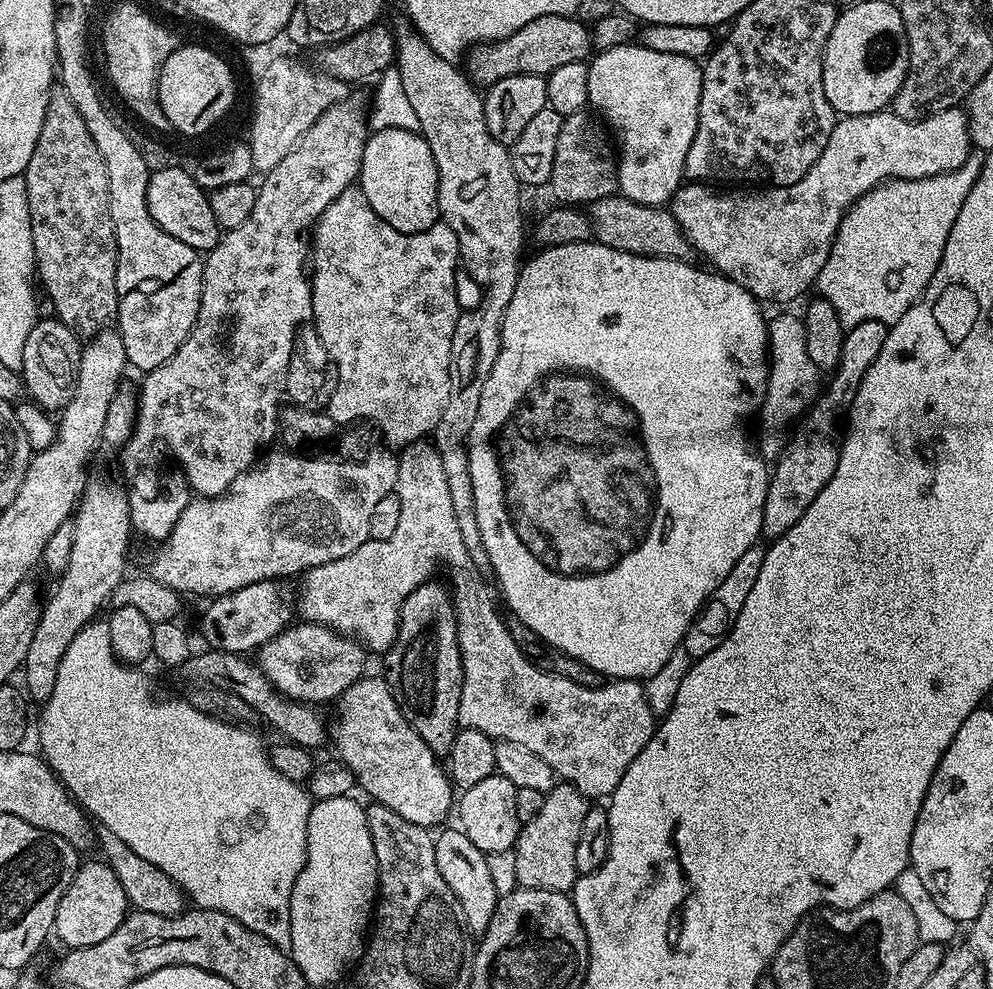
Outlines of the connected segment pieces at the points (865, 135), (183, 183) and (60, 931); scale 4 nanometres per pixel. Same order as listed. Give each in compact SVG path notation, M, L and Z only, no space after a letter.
M963 107L942 110L942 114L925 120L898 118L891 110L840 116L826 150L798 182L785 188L768 186L763 191L744 190L748 192L719 192L716 189L719 187L708 182L684 182L672 195L670 211L689 245L695 251L697 248L720 275L729 276L761 302L773 300L776 304L788 304L815 285L822 266L826 266L838 226L853 202L885 180L917 180L952 172L966 162L973 150L968 114Z
M184 166L170 169L158 169L148 177L146 188L146 206L150 210L150 218L166 230L166 234L174 234L178 242L186 242L198 253L207 254L218 246L222 229L218 218L214 218L214 210L210 210L209 193L198 186L195 175Z
M95 858L81 863L77 868L66 894L58 902L58 910L54 918L54 936L60 939L65 949L94 946L94 942L103 942L122 926L124 917L130 911L126 898L126 890L122 890L122 882L118 882L118 874L105 864L103 859Z

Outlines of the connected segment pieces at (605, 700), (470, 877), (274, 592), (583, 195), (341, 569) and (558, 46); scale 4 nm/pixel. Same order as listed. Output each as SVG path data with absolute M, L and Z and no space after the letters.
M484 584L476 588L476 604L472 600L456 600L456 625L464 667L462 698L458 706L459 727L482 730L495 741L518 742L518 746L534 750L546 766L556 771L561 781L572 784L583 796L611 797L618 782L622 782L622 774L626 774L634 758L642 754L646 742L656 733L658 717L646 698L643 683L609 679L603 686L591 688L536 669L515 645L505 617L496 613L496 604Z
M445 827L441 836L435 837L434 858L438 866L438 874L446 881L446 886L454 890L454 898L458 898L458 906L462 906L462 916L465 925L472 934L482 934L490 926L490 918L494 918L497 895L494 890L493 880L487 865L488 857L459 827Z
M274 580L254 582L242 590L234 590L225 596L215 597L200 620L200 636L209 649L217 652L255 653L266 642L270 642L293 619L294 608L284 604L281 585Z
M582 111L564 117L562 134L558 134L558 151L554 154L550 189L564 206L590 206L596 200L620 192L620 169L613 141L598 123L597 117L588 115L587 111Z
M425 438L403 445L399 449L396 465L398 478L394 494L402 506L402 514L398 517L398 527L395 528L393 536L385 540L370 538L346 558L326 562L317 568L309 568L299 581L299 615L301 612L304 615L301 617L307 623L321 624L341 632L343 636L359 640L372 654L383 654L391 648L398 634L402 602L406 602L406 598L415 588L433 579L432 571L435 570L436 564L449 564L452 568L466 569L470 564L466 554L466 542L462 542L462 530L458 530L458 518L454 518L454 505L450 502L450 489L442 467L442 454L438 454L435 443Z
M539 16L534 22L526 22L522 30L510 34L505 40L490 40L475 45L467 53L468 68L466 72L477 85L491 86L502 78L518 74L534 74L545 78L558 66L570 62L587 61L593 55L592 34L585 21L570 16Z

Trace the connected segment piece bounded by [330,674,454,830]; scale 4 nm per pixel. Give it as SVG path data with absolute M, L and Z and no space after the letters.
M365 674L360 680L354 682L340 696L336 712L336 729L331 729L330 736L336 739L335 755L344 761L344 765L356 776L357 785L375 803L390 806L394 814L402 814L406 822L414 822L418 826L429 830L435 829L435 824L443 825L448 811L454 808L454 785L442 763L422 738L418 738L418 730L410 726L410 722L402 714L394 694L390 690L387 680L379 675Z

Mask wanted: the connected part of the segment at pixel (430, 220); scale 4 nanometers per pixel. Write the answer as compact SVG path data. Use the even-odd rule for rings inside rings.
M378 128L369 135L362 154L358 187L362 194L366 194L366 202L374 206L374 214L378 214L382 222L406 234L430 230L430 226L440 220L439 185L434 154L419 131Z

